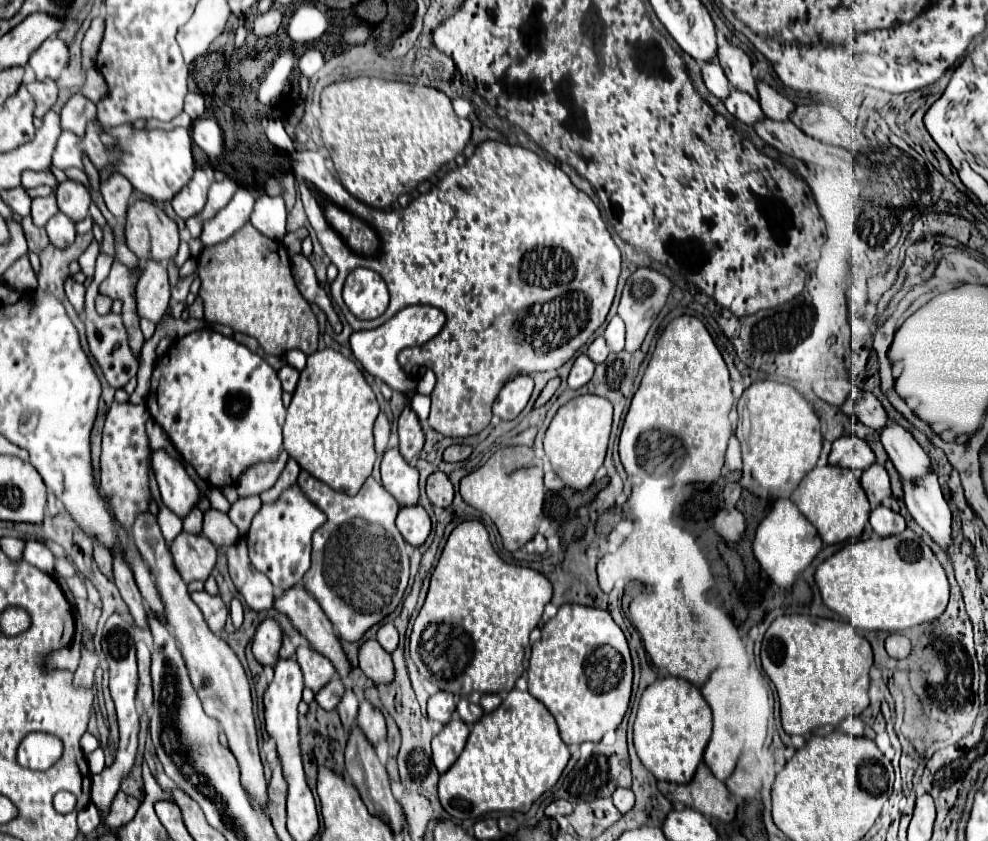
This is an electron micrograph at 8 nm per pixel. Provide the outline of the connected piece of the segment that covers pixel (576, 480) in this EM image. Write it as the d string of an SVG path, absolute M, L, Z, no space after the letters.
M579 395L557 411L543 439L545 453L547 453L544 456L546 493L551 489L555 489L551 492L559 492L565 487L571 487L575 491L585 491L593 483L595 473L603 465L607 453L607 443L611 435L611 417L613 417L613 405L597 395Z

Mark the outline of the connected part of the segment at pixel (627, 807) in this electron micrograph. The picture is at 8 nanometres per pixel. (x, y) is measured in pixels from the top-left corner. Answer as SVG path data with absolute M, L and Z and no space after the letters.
M617 789L617 791L613 793L613 803L615 803L615 807L617 807L621 813L627 813L627 811L631 811L633 805L635 805L635 795L633 795L631 789Z

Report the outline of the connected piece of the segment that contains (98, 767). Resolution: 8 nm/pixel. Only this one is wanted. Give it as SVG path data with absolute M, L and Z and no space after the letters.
M97 749L97 751L89 753L89 755L87 755L87 765L89 765L89 771L91 771L91 773L101 773L103 767L105 767L103 749Z

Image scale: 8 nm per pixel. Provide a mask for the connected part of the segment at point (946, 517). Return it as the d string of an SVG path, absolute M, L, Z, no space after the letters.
M927 471L921 479L901 477L905 507L941 547L951 541L951 509L939 489L937 473Z

